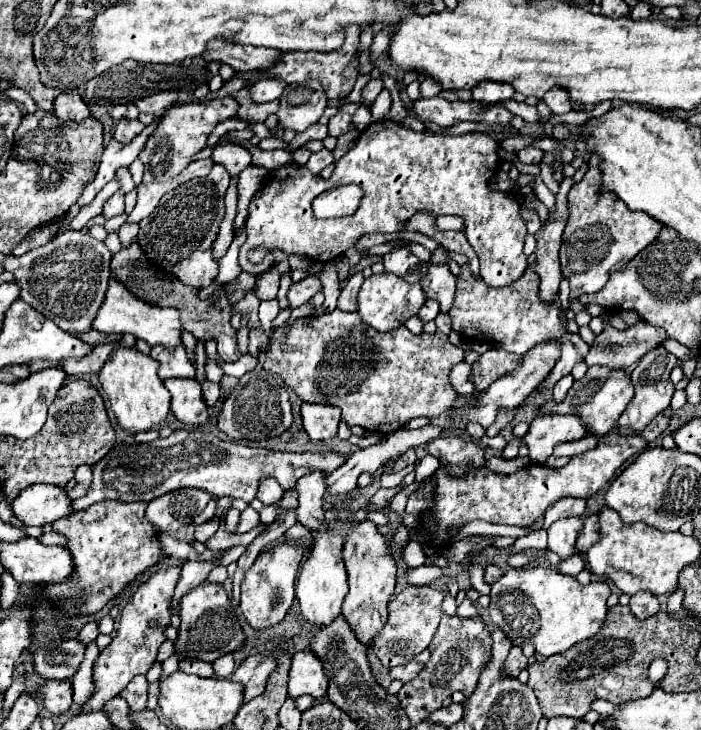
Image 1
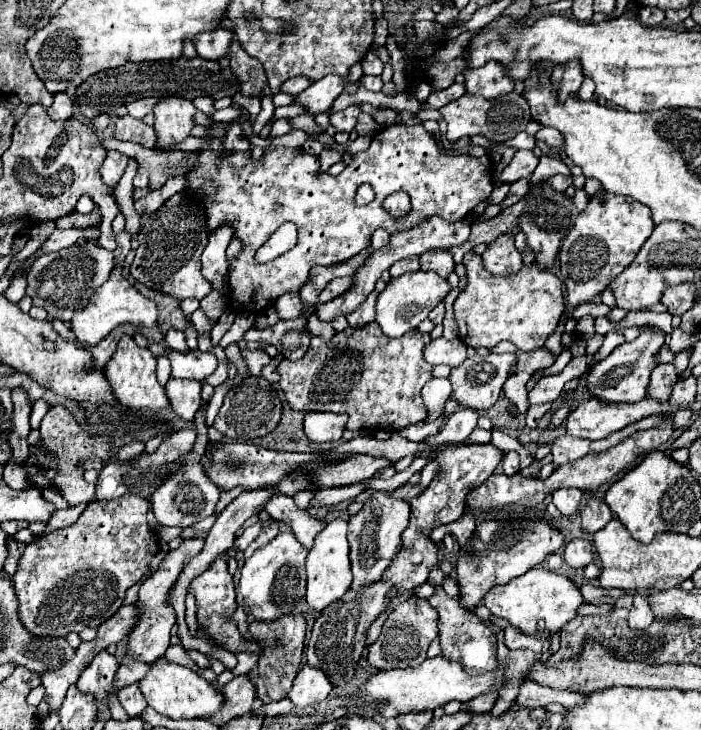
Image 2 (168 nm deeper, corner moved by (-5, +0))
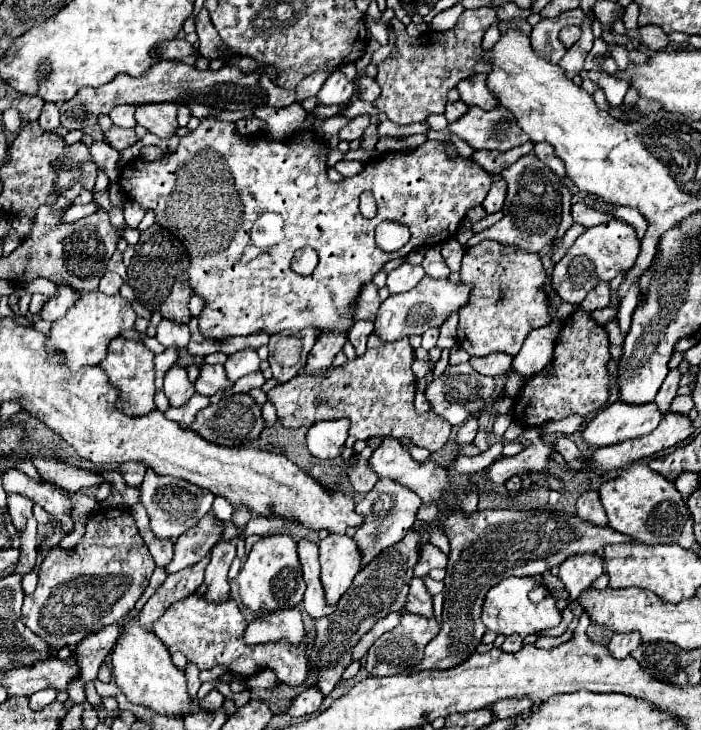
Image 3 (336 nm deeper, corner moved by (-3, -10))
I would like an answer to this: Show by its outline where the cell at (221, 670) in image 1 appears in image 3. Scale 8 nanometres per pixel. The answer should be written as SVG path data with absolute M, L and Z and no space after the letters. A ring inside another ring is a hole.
M213 689L205 699L201 699L201 709L207 709L207 711L217 711L221 705L223 705L223 695L217 691L217 689Z

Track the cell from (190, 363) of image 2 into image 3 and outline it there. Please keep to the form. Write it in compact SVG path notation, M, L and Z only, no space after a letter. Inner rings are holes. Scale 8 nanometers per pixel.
M203 365L201 375L195 381L195 389L201 395L215 395L219 391L231 391L233 383L227 379L223 365Z

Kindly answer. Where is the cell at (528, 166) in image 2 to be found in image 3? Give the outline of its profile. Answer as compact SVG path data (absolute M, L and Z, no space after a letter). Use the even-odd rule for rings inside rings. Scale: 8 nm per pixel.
M499 179L499 181L495 181L495 183L491 185L491 189L489 189L487 197L485 197L485 203L481 205L481 207L485 209L485 213L487 213L487 215L497 213L497 211L501 211L501 209L503 209L505 193L507 193L507 183L503 183L503 179Z

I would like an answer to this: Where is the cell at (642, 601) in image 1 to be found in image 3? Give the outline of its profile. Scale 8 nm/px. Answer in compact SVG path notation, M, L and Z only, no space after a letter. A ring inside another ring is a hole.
M619 633L619 635L611 637L607 649L615 659L625 659L639 647L639 643L641 643L639 635L635 635L635 633Z

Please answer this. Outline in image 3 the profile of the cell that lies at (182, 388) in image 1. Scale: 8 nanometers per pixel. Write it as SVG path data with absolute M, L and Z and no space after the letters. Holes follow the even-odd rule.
M173 365L167 373L165 373L165 395L171 403L171 407L181 407L185 405L191 395L195 393L193 383L187 379L187 369Z

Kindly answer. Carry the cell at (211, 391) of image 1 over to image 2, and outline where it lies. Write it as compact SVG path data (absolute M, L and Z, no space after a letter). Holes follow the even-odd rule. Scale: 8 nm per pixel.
M203 405L203 409L199 409L197 415L195 415L197 437L199 439L197 439L197 445L195 445L193 453L185 459L185 463L189 463L189 465L181 473L175 473L173 477L169 477L169 481L165 481L165 485L161 485L161 489L157 489L157 493L153 493L153 497L151 497L155 519L161 525L167 525L167 527L191 527L193 523L213 515L215 505L219 501L219 489L213 485L213 481L209 481L209 477L205 477L205 473L203 473L203 469L199 465L201 453L205 451L205 443L209 443L207 425L205 425L205 411L207 411L207 405Z

